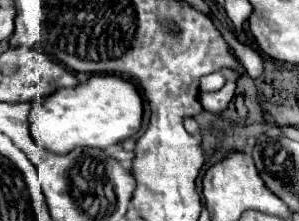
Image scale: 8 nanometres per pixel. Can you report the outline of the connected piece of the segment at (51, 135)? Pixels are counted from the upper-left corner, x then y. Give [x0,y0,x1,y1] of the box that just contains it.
[29,76,143,154]

